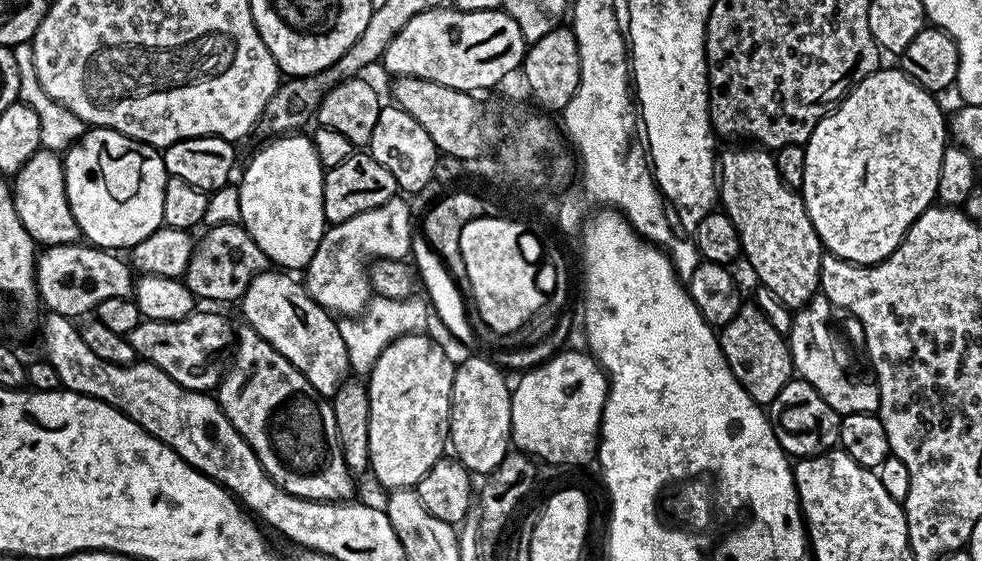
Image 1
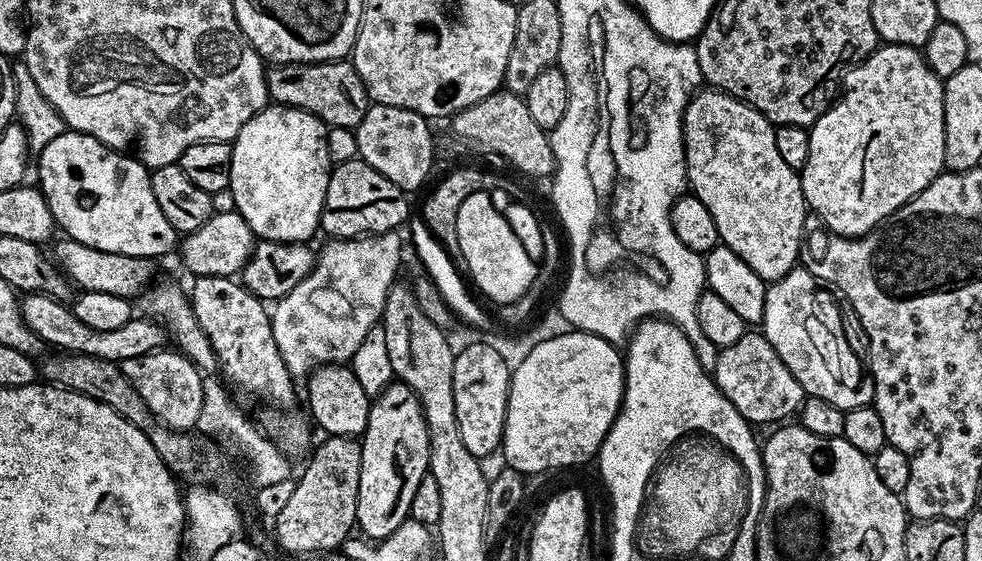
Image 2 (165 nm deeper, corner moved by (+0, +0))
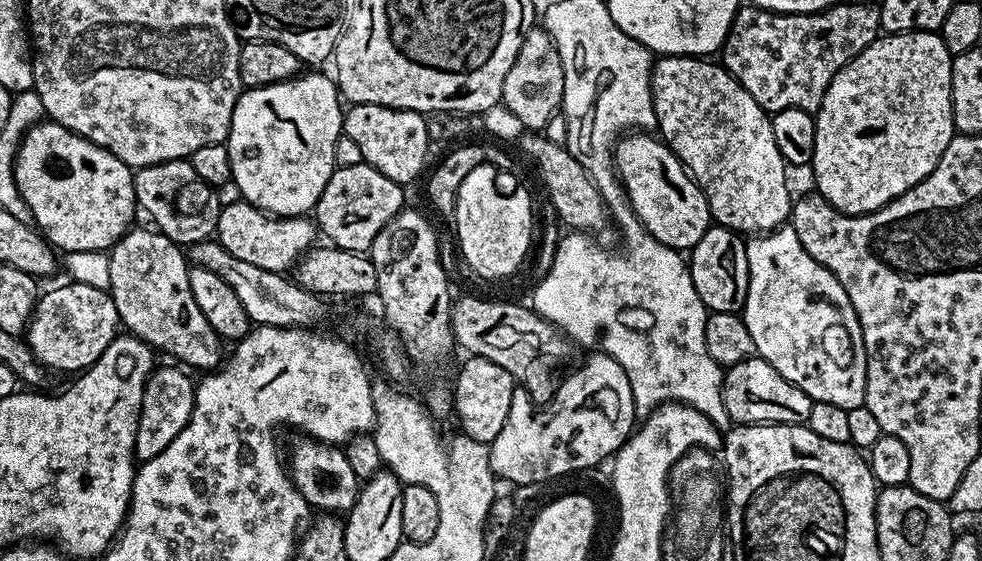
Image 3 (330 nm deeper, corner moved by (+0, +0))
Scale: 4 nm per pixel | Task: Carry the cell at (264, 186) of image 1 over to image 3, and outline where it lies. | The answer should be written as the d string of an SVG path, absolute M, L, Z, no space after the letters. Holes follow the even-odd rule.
M320 70L306 72L277 84L241 91L230 122L226 143L232 163L231 179L247 203L273 216L311 213L322 190L326 190L326 182L330 182L332 173L337 169L334 146L344 126L345 109L340 108L342 97L331 75L323 76Z

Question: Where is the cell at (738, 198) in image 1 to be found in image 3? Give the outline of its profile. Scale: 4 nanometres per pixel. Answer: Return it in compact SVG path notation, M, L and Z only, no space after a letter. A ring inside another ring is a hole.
M660 56L652 65L652 101L654 102L654 114L656 115L656 128L658 129L659 139L667 144L668 149L684 163L688 170L688 175L696 181L702 190L702 194L708 203L708 215L717 225L726 227L732 232L739 234L763 234L772 231L774 228L781 227L791 217L792 201L794 192L788 189L788 172L782 154L778 150L778 142L774 142L774 130L769 113L764 111L750 94L739 84L734 77L725 70L723 63L716 62L708 58L699 56Z

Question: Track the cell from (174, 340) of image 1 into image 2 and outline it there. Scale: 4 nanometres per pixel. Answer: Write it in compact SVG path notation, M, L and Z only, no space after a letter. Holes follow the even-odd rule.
M42 292L25 295L20 300L20 314L26 326L30 326L32 333L39 338L41 345L53 344L56 347L53 349L64 354L86 354L90 358L106 358L110 362L120 364L125 362L124 360L134 362L138 354L150 354L163 349L166 344L164 326L151 318L130 319L126 322L126 326L118 326L118 330L94 330L86 326L86 322L79 320L67 303Z

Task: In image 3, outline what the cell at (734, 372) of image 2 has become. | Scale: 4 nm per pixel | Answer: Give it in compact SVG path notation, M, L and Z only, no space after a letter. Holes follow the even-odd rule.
M753 354L724 372L722 402L733 425L737 424L802 424L807 425L814 401L798 386L791 384L770 362Z

